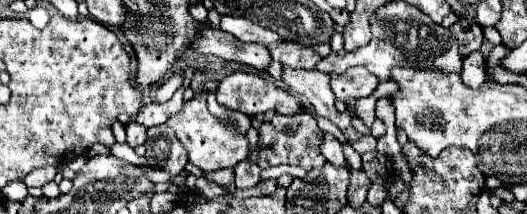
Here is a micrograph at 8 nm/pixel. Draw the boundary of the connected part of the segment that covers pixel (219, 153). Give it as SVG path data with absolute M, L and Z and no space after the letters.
M194 72L194 78L190 82L190 88L194 90L194 98L190 102L184 104L180 114L174 114L168 120L168 126L174 128L176 136L180 138L180 142L184 144L184 148L188 150L190 162L198 168L202 168L204 172L214 172L218 168L228 168L228 166L236 166L240 160L248 158L248 140L246 136L234 132L234 128L226 126L226 122L220 122L216 116L212 116L206 108L206 92L202 90L202 84L210 80L208 72Z

